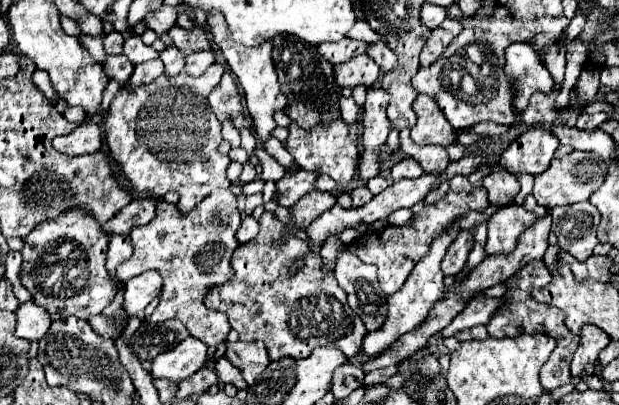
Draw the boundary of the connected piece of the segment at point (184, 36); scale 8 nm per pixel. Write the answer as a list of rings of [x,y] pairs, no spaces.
[[[174,25],[170,31],[168,31],[172,43],[186,55],[190,53],[196,53],[196,51],[202,51],[202,49],[210,49],[210,43],[206,39],[206,33],[202,27],[194,25],[190,29],[184,29],[180,25]]]

